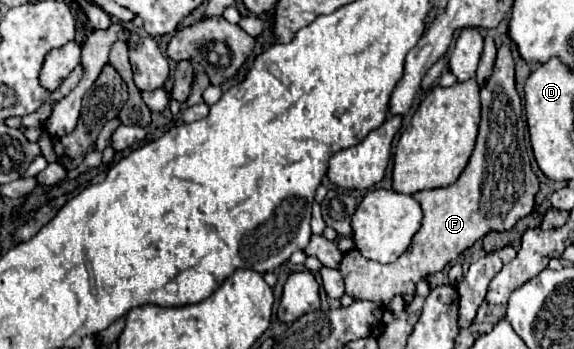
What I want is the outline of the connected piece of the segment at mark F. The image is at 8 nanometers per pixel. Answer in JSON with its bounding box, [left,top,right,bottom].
[338,46,540,306]

